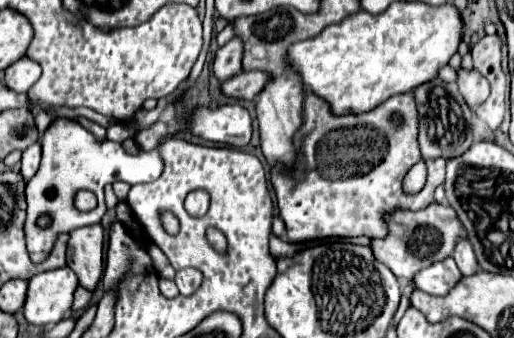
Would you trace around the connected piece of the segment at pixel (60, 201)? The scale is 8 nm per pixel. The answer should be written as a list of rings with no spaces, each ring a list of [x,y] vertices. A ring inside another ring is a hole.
[[[68,118],[54,120],[42,136],[40,168],[34,174],[34,178],[26,184],[28,210],[26,210],[24,232],[26,232],[26,248],[30,254],[30,260],[34,264],[44,262],[46,254],[50,254],[50,250],[54,248],[58,234],[72,232],[76,228],[100,222],[106,212],[106,206],[104,206],[106,184],[112,184],[116,180],[122,180],[128,184],[146,184],[146,182],[154,182],[154,178],[158,178],[160,174],[162,174],[162,156],[158,154],[158,150],[150,150],[150,152],[140,150],[136,156],[130,156],[124,152],[120,142],[112,142],[112,140],[98,142],[88,130],[84,130],[74,120],[68,120]],[[80,190],[88,190],[96,194],[98,206],[94,210],[80,212],[74,206],[74,196]],[[42,212],[52,214],[52,226],[46,228],[44,232],[36,226],[36,218]]]

